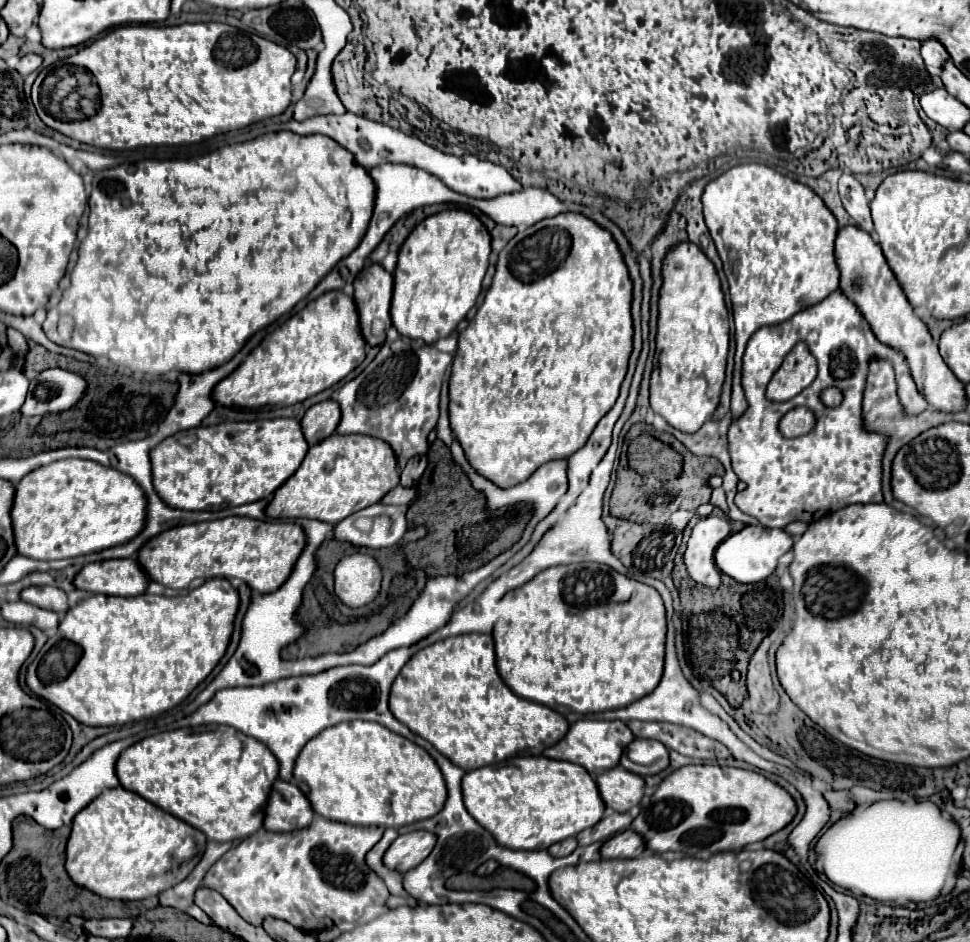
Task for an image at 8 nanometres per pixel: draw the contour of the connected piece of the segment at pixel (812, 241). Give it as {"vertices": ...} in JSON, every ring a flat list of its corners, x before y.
{"vertices":[[762,163,736,165,710,181,702,203,706,225,730,283,736,325,732,417,738,419,748,407,740,383,740,361,748,339,760,327,780,325,840,289,840,269,834,255,840,225,810,187]]}

